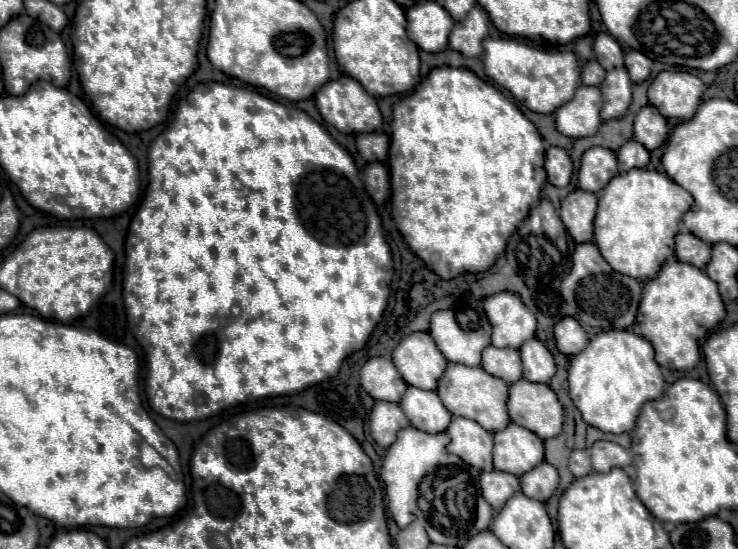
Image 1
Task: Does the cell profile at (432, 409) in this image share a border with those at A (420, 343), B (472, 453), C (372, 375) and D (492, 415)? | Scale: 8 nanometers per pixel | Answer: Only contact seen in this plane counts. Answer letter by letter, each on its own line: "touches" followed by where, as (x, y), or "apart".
A: touches (421, 388)
B: touches (449, 423)
C: touches (403, 394)
D: touches (443, 403)

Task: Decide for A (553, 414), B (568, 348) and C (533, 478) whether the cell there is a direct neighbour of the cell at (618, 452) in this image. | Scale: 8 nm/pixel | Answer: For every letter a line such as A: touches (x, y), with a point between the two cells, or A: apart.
A: apart
B: apart
C: apart

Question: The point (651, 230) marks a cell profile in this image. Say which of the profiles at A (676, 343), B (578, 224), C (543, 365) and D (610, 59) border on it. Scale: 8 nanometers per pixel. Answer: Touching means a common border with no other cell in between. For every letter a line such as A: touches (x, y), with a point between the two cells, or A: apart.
A: touches (659, 270)
B: touches (594, 217)
C: apart
D: apart

